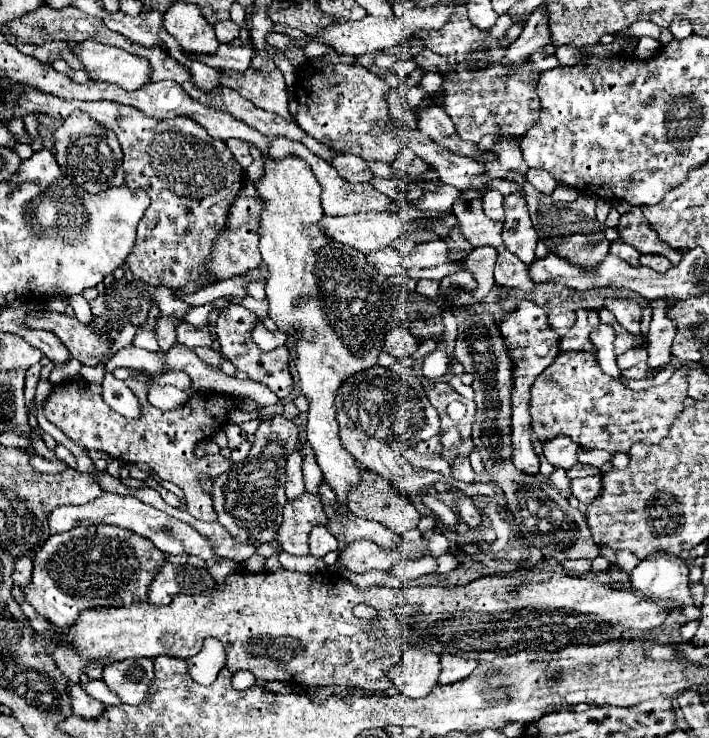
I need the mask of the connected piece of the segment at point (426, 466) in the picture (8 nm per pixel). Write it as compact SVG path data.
M413 448L405 452L407 462L411 462L413 470L429 470L429 472L440 472L444 476L450 475L450 465L441 454L419 454Z

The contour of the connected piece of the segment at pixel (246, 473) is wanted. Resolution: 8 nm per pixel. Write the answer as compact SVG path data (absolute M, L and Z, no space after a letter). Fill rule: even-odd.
M283 416L261 422L247 460L233 464L225 474L215 478L213 504L217 522L227 528L235 542L259 546L277 538L285 506L285 458L299 448L297 434L297 426Z

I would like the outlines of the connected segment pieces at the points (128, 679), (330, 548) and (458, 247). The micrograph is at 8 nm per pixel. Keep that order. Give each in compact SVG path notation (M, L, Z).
M123 660L103 666L101 680L123 702L137 706L145 702L147 684L153 680L153 660Z
M315 526L309 534L309 554L323 558L327 552L337 552L341 544L337 538L325 528L325 526Z
M455 226L455 228L447 234L445 242L447 242L447 248L449 248L449 258L451 258L451 260L461 260L461 258L465 258L465 256L475 248L473 244L469 244L469 242L463 238L459 226Z

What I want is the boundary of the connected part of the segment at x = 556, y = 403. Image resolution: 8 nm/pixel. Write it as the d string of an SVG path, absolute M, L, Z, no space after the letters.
M561 352L555 358L555 362L547 370L543 370L543 374L531 386L531 402L529 402L531 428L539 438L541 436L553 438L555 434L563 432L583 448L629 452L629 448L635 442L651 442L651 444L661 442L667 436L671 422L681 414L685 396L687 396L687 368L685 366L679 368L667 384L635 392L635 390L625 388L621 380L613 380L613 378L605 376L597 364L595 354L591 354L591 352Z

